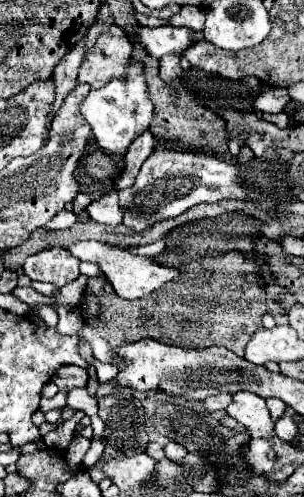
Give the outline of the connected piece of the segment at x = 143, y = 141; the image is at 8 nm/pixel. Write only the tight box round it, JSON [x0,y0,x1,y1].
[115,130,155,190]

